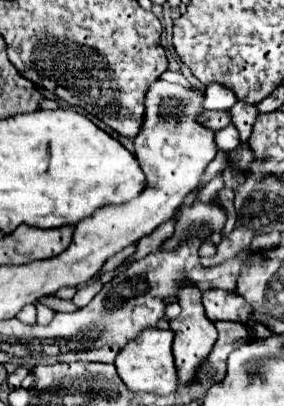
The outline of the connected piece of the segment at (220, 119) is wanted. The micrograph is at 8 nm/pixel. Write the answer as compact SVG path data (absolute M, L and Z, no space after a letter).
M204 111L196 117L196 121L210 131L220 131L230 125L230 113L228 111Z

